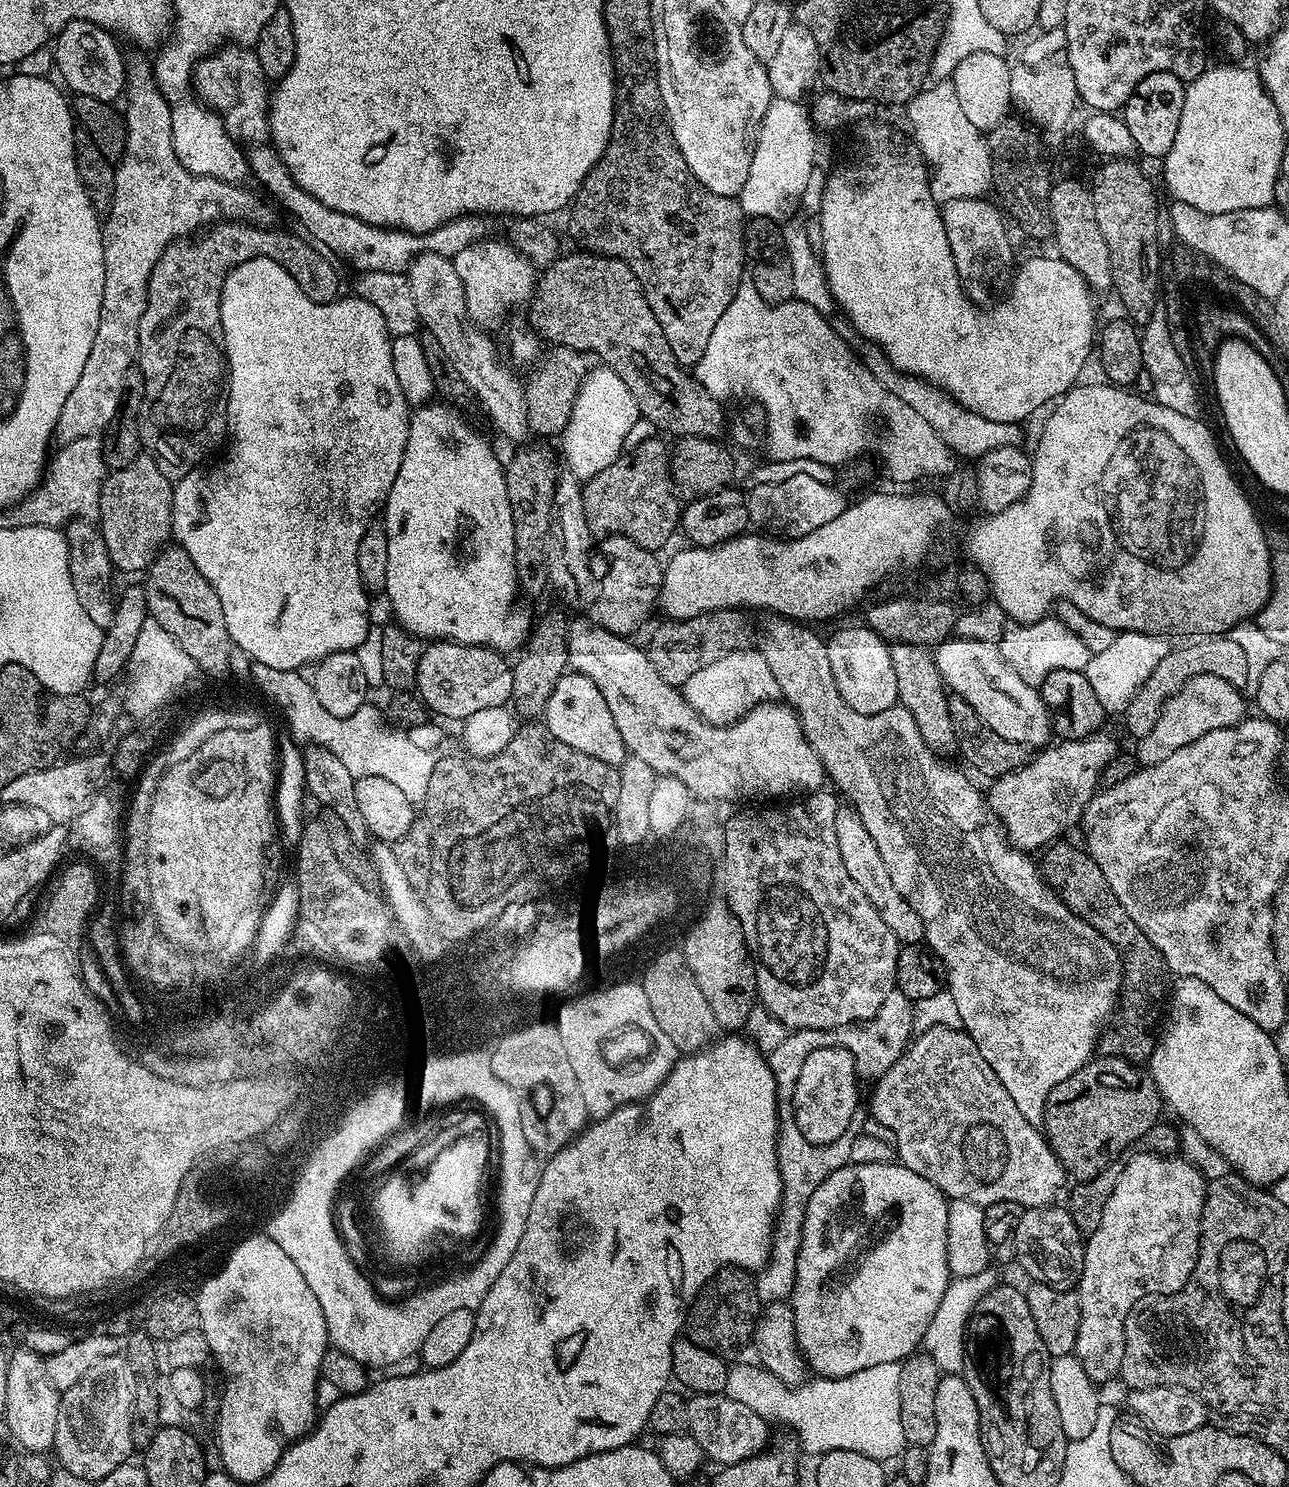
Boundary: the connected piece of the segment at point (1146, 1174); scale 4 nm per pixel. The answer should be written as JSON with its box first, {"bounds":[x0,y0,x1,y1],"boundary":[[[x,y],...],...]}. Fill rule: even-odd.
{"bounds":[1075,1150,1206,1386],"boundary":[[[1140,1150],[1140,1153],[1120,1168],[1120,1176],[1116,1179],[1114,1190],[1102,1210],[1102,1222],[1098,1222],[1098,1230],[1087,1237],[1084,1245],[1084,1264],[1078,1269],[1078,1295],[1080,1298],[1080,1321],[1078,1322],[1078,1338],[1076,1339],[1075,1356],[1082,1364],[1082,1370],[1086,1370],[1086,1378],[1090,1378],[1092,1383],[1103,1386],[1107,1380],[1116,1380],[1120,1375],[1122,1358],[1124,1357],[1124,1323],[1126,1314],[1131,1310],[1135,1300],[1142,1296],[1147,1296],[1150,1292],[1161,1293],[1165,1289],[1179,1288],[1183,1284],[1184,1278],[1188,1275],[1189,1268],[1192,1267],[1192,1258],[1195,1256],[1196,1232],[1200,1229],[1200,1220],[1204,1215],[1204,1203],[1206,1199],[1206,1184],[1204,1186],[1204,1176],[1188,1160],[1179,1160],[1179,1155],[1158,1156],[1155,1152]]]}

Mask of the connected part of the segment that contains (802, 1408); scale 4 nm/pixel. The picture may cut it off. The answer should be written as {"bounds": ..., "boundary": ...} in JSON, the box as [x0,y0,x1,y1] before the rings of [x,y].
{"bounds":[726,1362,906,1462],"boundary":[[[882,1362],[882,1366],[870,1366],[849,1376],[812,1378],[795,1386],[783,1384],[764,1367],[753,1364],[733,1363],[729,1367],[726,1394],[734,1402],[750,1406],[764,1420],[777,1420],[793,1428],[806,1451],[823,1454],[830,1450],[858,1450],[881,1462],[903,1453],[906,1441],[898,1398],[900,1364]]]}

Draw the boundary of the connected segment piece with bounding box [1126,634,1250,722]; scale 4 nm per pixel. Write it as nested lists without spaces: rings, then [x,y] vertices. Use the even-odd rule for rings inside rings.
[[[1208,634],[1203,638],[1196,638],[1193,644],[1184,644],[1181,648],[1169,647],[1166,658],[1154,666],[1154,674],[1142,682],[1142,686],[1134,694],[1134,698],[1128,703],[1127,715],[1137,716],[1140,720],[1151,722],[1158,718],[1161,708],[1172,697],[1179,692],[1180,685],[1190,676],[1198,674],[1214,674],[1218,678],[1226,678],[1226,682],[1237,686],[1244,686],[1250,677],[1248,659],[1245,651],[1236,640],[1228,634]]]

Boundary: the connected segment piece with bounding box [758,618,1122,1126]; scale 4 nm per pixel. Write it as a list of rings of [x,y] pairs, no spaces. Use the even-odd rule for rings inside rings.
[[[791,618],[776,619],[778,620],[773,622],[768,636],[759,637],[758,651],[766,658],[778,682],[780,696],[786,701],[788,707],[793,708],[796,717],[800,719],[804,737],[818,754],[827,779],[833,780],[848,795],[847,803],[855,808],[856,813],[862,818],[862,826],[870,830],[870,838],[874,838],[874,843],[882,853],[882,862],[886,862],[886,870],[890,870],[890,879],[894,881],[894,886],[898,886],[898,894],[902,894],[902,898],[906,898],[906,902],[910,902],[910,906],[918,910],[918,918],[924,920],[924,940],[927,947],[944,964],[946,991],[952,996],[954,1006],[957,1007],[960,1015],[959,1027],[976,1043],[978,1054],[982,1054],[982,1058],[990,1062],[990,1068],[994,1070],[994,1074],[998,1074],[1002,1086],[1006,1086],[1006,1092],[1010,1094],[1010,1098],[1014,1098],[1014,1104],[1018,1106],[1018,1110],[1022,1110],[1022,1118],[1026,1118],[1026,1122],[1035,1126],[1043,1125],[1044,1103],[1050,1090],[1093,1059],[1102,1035],[1100,1023],[1104,1019],[1107,1021],[1117,1007],[1122,983],[1120,955],[1114,950],[1111,942],[1102,938],[1098,930],[1094,930],[1094,926],[1090,926],[1081,916],[1071,912],[1060,901],[1060,895],[1049,884],[1044,883],[1037,861],[1029,853],[1021,852],[1019,848],[1009,845],[1005,829],[998,823],[997,817],[993,815],[990,808],[984,805],[979,790],[958,769],[943,764],[940,761],[943,759],[928,749],[922,734],[918,734],[918,726],[914,726],[914,718],[910,718],[910,714],[903,706],[895,706],[878,714],[858,714],[853,707],[843,701],[838,692],[825,641],[819,640],[808,629],[811,627],[803,623]]]

